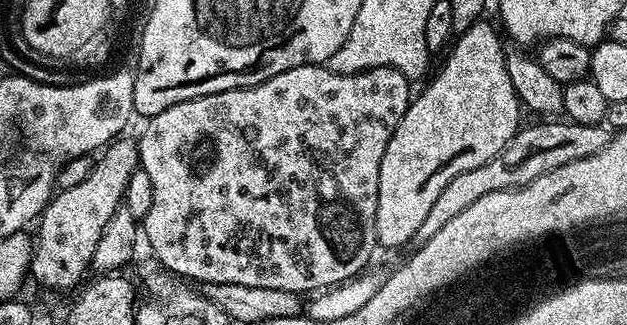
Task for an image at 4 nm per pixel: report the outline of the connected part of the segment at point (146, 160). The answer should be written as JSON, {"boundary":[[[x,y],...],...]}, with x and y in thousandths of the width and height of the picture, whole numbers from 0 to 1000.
{"boundary":[[[523,200],[510,203],[478,203],[464,209],[458,222],[445,222],[445,234],[432,234],[432,246],[416,252],[410,265],[389,265],[384,277],[364,277],[362,283],[343,283],[337,295],[317,295],[311,308],[292,308],[260,345],[254,345],[244,363],[230,378],[231,403],[219,437],[219,471],[222,477],[223,520],[241,542],[241,569],[247,588],[247,618],[241,625],[241,652],[228,677],[228,732],[238,742],[238,757],[244,766],[244,782],[252,809],[271,846],[287,849],[295,862],[306,862],[314,874],[335,868],[337,874],[394,874],[394,886],[451,886],[451,898],[470,898],[482,911],[494,898],[510,898],[526,880],[537,880],[542,868],[552,868],[555,855],[566,855],[584,828],[582,818],[595,794],[595,778],[604,769],[601,717],[598,714],[598,640],[604,628],[604,505],[611,505],[611,468],[617,468],[617,443],[636,382],[643,369],[643,345],[649,345],[656,311],[656,255],[652,243],[643,237],[630,209],[598,209],[596,215],[581,215],[571,228],[536,228],[525,215]]]}

